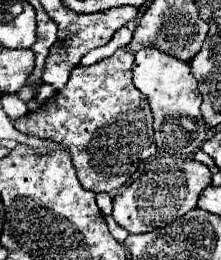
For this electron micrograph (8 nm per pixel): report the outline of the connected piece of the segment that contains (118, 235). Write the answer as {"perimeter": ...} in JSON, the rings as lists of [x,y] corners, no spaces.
{"perimeter":[[[104,216],[104,220],[106,220],[106,224],[108,224],[108,230],[110,230],[110,234],[112,234],[112,236],[114,236],[118,242],[124,242],[124,238],[128,236],[126,228],[118,226],[118,224],[114,222],[114,218],[112,218],[112,216]]]}

